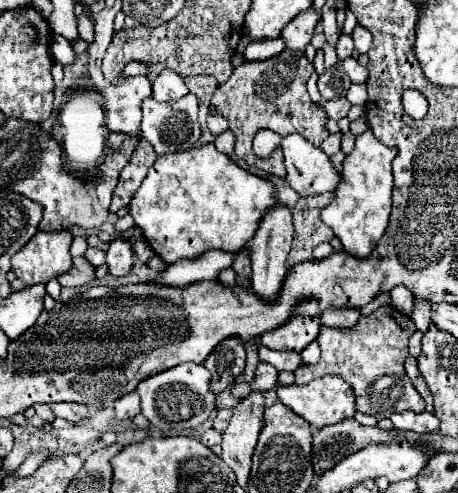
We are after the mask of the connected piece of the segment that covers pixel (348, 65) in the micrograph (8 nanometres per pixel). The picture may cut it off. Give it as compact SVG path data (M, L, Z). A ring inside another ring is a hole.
M353 57L341 61L342 68L350 76L353 83L364 84L368 79L368 69L359 64Z

